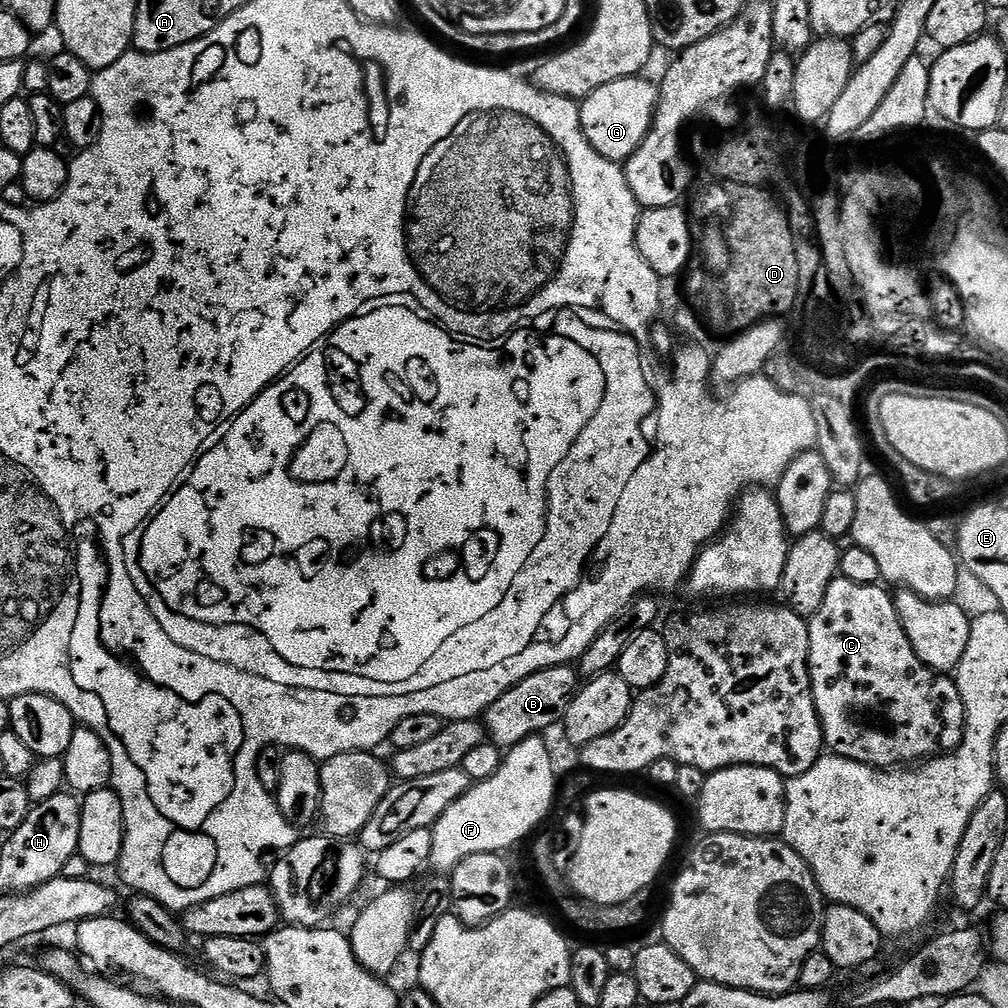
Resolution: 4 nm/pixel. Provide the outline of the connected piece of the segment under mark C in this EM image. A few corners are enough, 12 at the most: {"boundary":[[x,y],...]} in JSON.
{"boundary":[[837,575],[808,620],[827,751],[896,770],[964,707],[893,593]]}

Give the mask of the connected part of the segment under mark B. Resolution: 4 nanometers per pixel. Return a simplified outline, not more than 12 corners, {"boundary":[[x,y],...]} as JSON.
{"boundary":[[567,664],[530,674],[484,712],[507,750],[563,721],[578,691]]}

